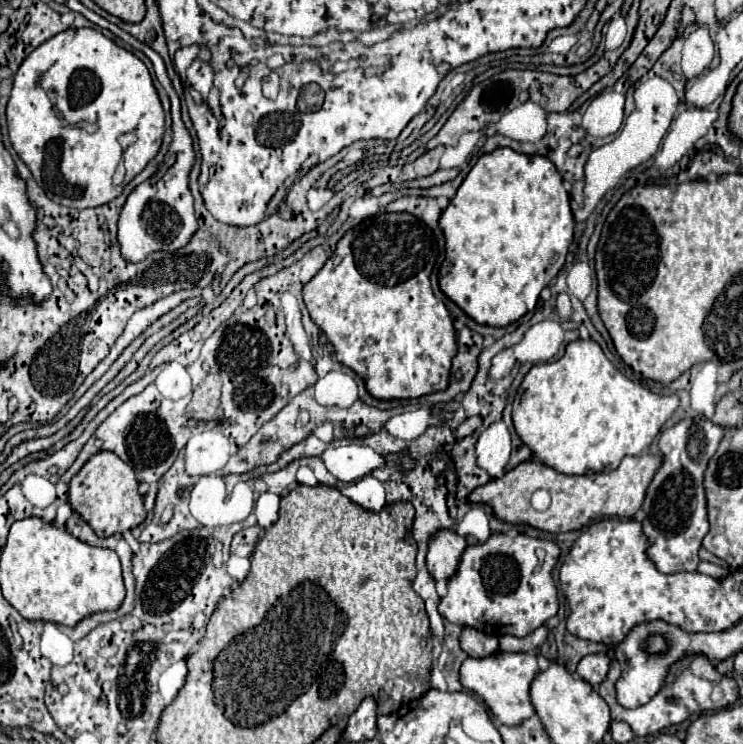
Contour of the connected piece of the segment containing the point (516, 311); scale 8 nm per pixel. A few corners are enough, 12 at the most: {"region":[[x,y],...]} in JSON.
{"region":[[497,148],[439,226],[443,294],[509,326],[563,268],[551,160]]}

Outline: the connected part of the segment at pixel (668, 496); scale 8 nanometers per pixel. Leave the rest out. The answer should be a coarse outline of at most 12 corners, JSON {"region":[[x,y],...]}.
{"region":[[723,428],[661,432],[641,526],[663,574],[697,570],[709,532],[703,474]]}

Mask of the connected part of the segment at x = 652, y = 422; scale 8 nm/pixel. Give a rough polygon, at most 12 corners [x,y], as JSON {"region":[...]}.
{"region":[[593,340],[535,364],[515,432],[561,474],[639,456],[679,398]]}

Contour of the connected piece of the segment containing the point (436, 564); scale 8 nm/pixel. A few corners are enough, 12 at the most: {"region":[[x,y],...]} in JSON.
{"region":[[453,530],[437,532],[427,552],[435,582],[455,574],[467,542]]}

